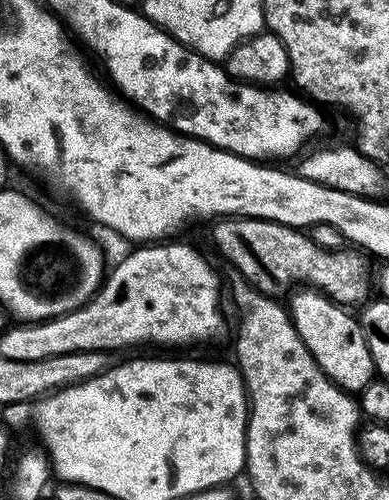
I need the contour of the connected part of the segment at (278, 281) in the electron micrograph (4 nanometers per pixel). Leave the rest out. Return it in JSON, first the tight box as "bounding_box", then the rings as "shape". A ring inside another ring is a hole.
{"bounding_box":[212,217,370,308],"shape":[[[222,217],[214,221],[212,226],[213,242],[218,252],[234,266],[233,270],[238,275],[262,294],[288,295],[300,284],[305,288],[320,290],[332,302],[346,308],[353,308],[356,302],[364,303],[370,297],[369,266],[365,263],[366,255],[360,249],[328,250],[313,242],[304,229],[262,218]]]}

